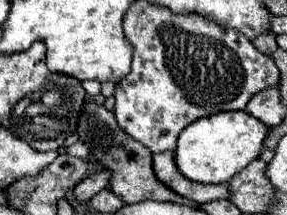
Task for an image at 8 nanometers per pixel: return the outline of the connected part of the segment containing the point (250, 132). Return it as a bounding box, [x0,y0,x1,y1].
[175,111,267,183]

